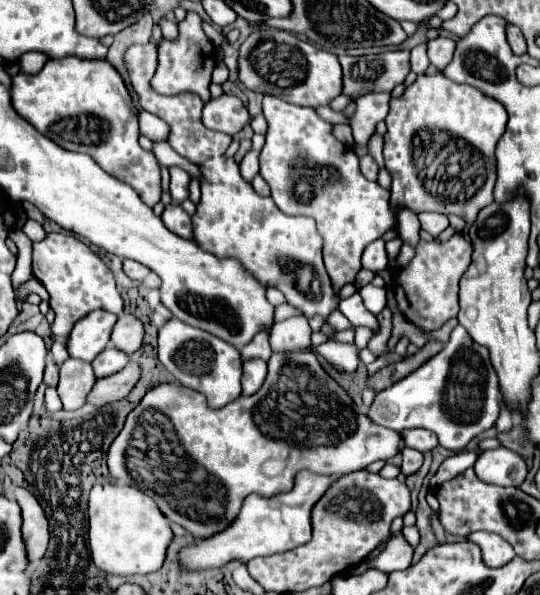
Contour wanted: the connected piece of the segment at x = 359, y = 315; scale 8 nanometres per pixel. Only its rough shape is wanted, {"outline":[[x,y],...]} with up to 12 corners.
{"outline":[[358,291],[338,309],[354,327],[380,331],[378,317],[364,307]]}

